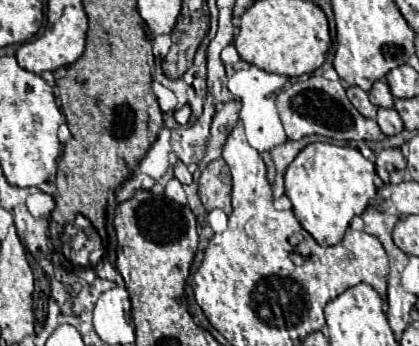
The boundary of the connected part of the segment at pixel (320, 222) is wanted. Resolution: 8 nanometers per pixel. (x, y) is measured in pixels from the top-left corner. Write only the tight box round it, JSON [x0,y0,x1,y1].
[285,143,375,245]

